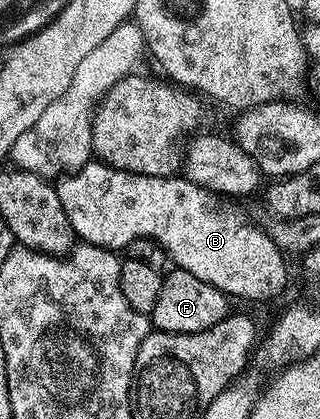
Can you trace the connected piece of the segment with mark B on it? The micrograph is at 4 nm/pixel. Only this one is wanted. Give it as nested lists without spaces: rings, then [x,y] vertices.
[[[92,159],[76,173],[58,178],[54,186],[57,199],[61,199],[61,207],[65,207],[65,215],[69,215],[69,223],[80,242],[102,249],[123,251],[134,240],[147,237],[159,242],[171,257],[175,268],[189,271],[189,275],[197,275],[197,279],[204,283],[213,283],[213,287],[222,293],[232,298],[240,297],[243,301],[271,301],[281,296],[287,285],[288,258],[277,247],[270,232],[266,228],[258,229],[245,214],[222,205],[227,203],[197,183],[188,181],[186,176],[150,177],[114,169],[104,161]]]

